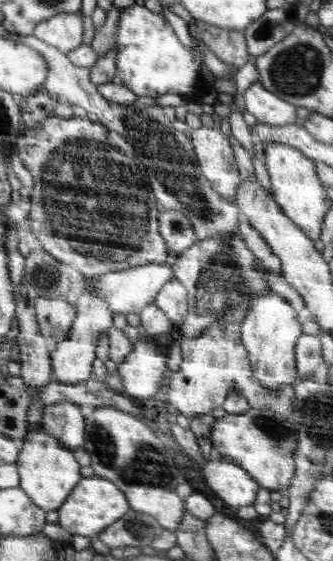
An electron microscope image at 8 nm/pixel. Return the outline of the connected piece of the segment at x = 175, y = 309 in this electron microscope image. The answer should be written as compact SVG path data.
M168 281L152 301L170 319L174 326L182 324L187 315L188 293L180 281Z

